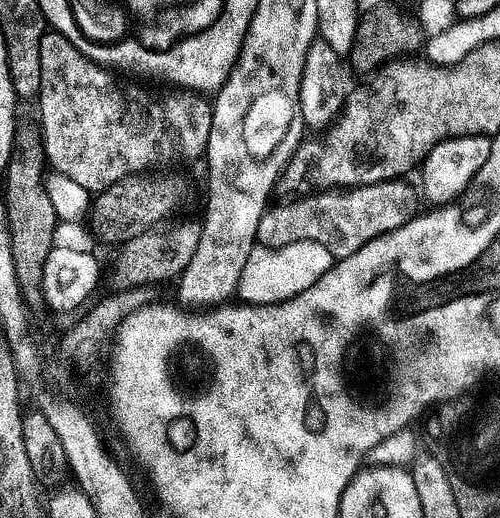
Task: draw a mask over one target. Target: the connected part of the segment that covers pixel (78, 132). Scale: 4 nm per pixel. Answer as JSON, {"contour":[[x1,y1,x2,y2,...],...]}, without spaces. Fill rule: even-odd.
{"contour":[[58,33,44,35,38,49,43,66,43,92,37,106,43,114,41,126,46,162,56,172,92,193,102,193,131,176,150,172,151,159,155,159,155,143,163,139,163,127,167,127,167,111,163,111,163,107,155,107,151,99,135,99,135,111,131,111,131,107,123,107,123,95,119,95,119,91,99,75,99,66]]}

